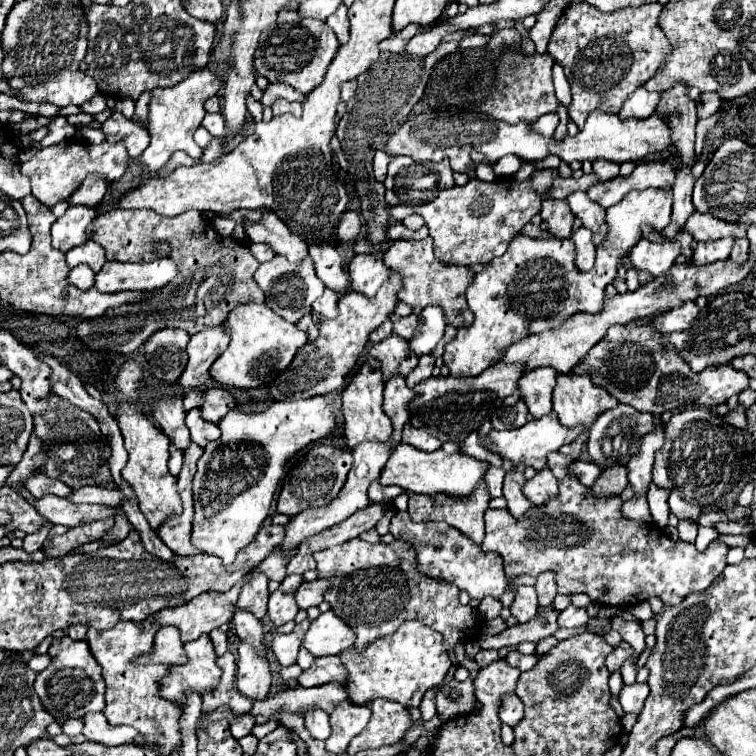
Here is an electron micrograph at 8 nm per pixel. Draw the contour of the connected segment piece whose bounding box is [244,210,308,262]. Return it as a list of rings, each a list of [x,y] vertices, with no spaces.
[[[262,210],[260,220],[252,222],[244,218],[246,236],[252,242],[264,242],[272,246],[276,254],[286,256],[290,262],[300,262],[308,254],[308,246],[290,232],[290,228],[270,210]]]

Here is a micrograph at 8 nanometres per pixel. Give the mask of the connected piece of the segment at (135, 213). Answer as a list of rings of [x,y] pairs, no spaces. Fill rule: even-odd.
[[[116,208],[110,212],[102,212],[92,220],[92,224],[88,226],[88,238],[98,242],[106,250],[106,260],[120,260],[120,262],[140,262],[140,260],[150,262],[158,256],[164,256],[164,254],[152,254],[150,246],[154,240],[168,240],[172,246],[172,252],[166,256],[170,256],[178,264],[180,274],[162,290],[154,290],[148,302],[128,304],[128,306],[122,306],[118,310],[108,310],[104,316],[80,322],[80,326],[76,328],[76,334],[86,344],[86,348],[112,350],[112,352],[120,352],[120,354],[130,356],[140,344],[144,344],[156,330],[160,330],[164,326],[182,328],[188,334],[196,334],[198,330],[202,330],[206,326],[216,326],[216,324],[224,322],[228,312],[240,304],[264,302],[264,294],[262,294],[260,286],[254,282],[254,272],[260,264],[250,254],[248,246],[238,242],[238,240],[232,240],[232,238],[222,238],[214,230],[212,222],[208,218],[204,218],[204,214],[200,214],[198,210],[188,210],[188,212],[182,212],[174,218],[164,218],[162,214],[154,214],[154,210],[122,210],[122,208]]]

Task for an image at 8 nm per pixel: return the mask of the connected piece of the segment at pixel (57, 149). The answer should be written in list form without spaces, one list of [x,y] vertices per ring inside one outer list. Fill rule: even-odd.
[[[64,140],[60,144],[52,144],[48,148],[38,150],[28,162],[20,166],[20,172],[32,180],[32,196],[38,198],[46,206],[54,206],[66,198],[82,184],[82,180],[90,174],[100,174],[108,184],[120,180],[120,176],[128,168],[128,154],[124,142],[108,142],[102,144],[86,144],[76,140]]]

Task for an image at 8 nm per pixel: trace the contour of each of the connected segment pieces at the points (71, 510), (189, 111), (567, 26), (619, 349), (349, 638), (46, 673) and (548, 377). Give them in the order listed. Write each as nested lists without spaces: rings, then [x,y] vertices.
[[[44,496],[38,500],[36,510],[46,516],[50,524],[62,526],[82,526],[88,522],[96,522],[102,518],[114,518],[122,512],[122,506],[102,506],[102,504],[74,504],[66,498],[58,496]]]
[[[210,68],[204,70],[196,70],[192,72],[186,80],[182,80],[180,84],[172,86],[172,88],[156,88],[152,90],[152,100],[150,100],[150,122],[148,122],[148,132],[150,132],[150,144],[148,148],[140,154],[140,166],[148,172],[148,174],[156,174],[170,158],[176,150],[186,152],[192,158],[200,158],[202,156],[202,148],[194,142],[194,132],[200,126],[206,110],[204,110],[204,102],[214,96],[220,88],[220,78],[218,74],[214,74]]]
[[[578,2],[570,4],[558,18],[548,42],[548,54],[566,72],[572,88],[568,116],[578,128],[584,126],[592,110],[618,114],[628,94],[646,84],[666,64],[670,44],[658,28],[660,10],[662,6],[652,2],[606,14],[586,2]]]
[[[654,316],[628,322],[626,326],[612,326],[608,336],[602,338],[570,374],[588,374],[596,386],[604,388],[620,402],[652,414],[676,412],[686,406],[724,404],[732,394],[748,388],[746,372],[734,370],[730,364],[692,372],[674,346],[662,346],[662,334],[654,330]]]
[[[332,610],[320,614],[308,628],[302,646],[316,658],[340,654],[342,650],[348,650],[354,644],[356,634],[336,618]]]
[[[54,638],[48,654],[52,662],[46,670],[42,670],[36,678],[36,694],[42,700],[42,706],[58,720],[66,722],[68,718],[82,718],[88,712],[104,710],[104,678],[100,674],[100,666],[94,660],[86,640],[72,638]]]
[[[534,368],[518,382],[522,402],[526,402],[532,418],[542,418],[552,410],[552,390],[556,384],[554,368]]]

